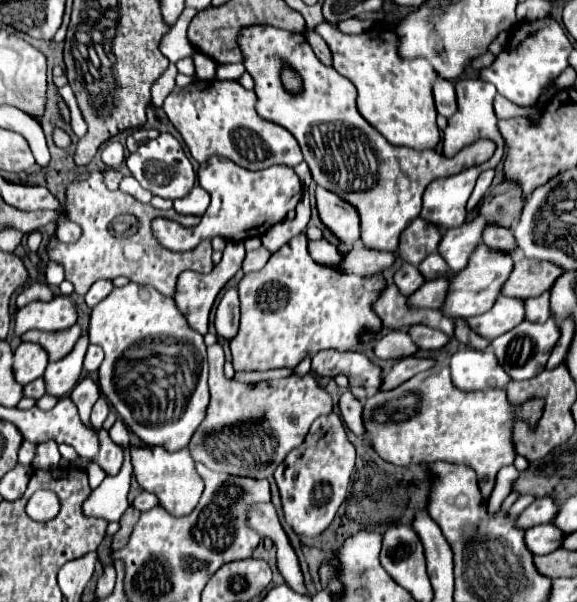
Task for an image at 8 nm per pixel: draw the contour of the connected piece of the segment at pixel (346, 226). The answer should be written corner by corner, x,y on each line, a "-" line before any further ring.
317,187
317,209
325,227
329,227
341,239
341,253
349,253
359,239
359,213
355,207
335,193

